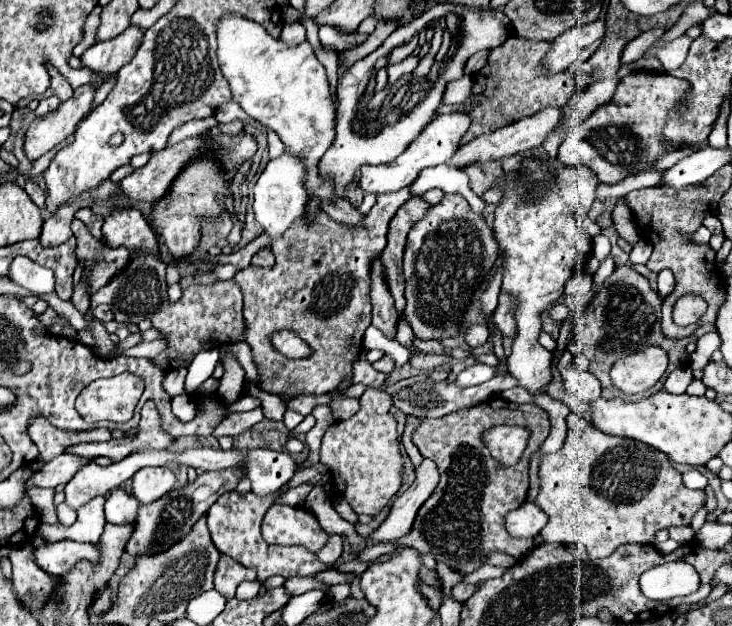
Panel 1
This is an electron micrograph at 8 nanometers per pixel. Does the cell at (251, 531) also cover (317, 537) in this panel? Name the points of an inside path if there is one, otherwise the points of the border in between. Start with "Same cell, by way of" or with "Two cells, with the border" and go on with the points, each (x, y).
Two cells, with the border (275, 503), (267, 510), (265, 517), (262, 519), (261, 530), (263, 540), (269, 544), (279, 546), (304, 546), (309, 552), (316, 553)

